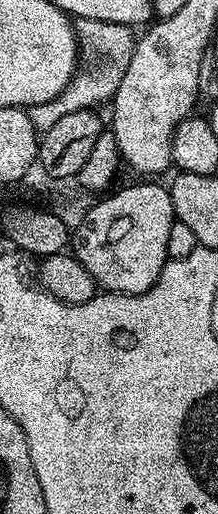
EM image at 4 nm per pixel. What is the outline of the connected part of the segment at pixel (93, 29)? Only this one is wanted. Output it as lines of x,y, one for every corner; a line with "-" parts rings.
79,19
76,20
75,30
80,46
85,47
89,51
98,51
101,54
101,59
105,63
97,63
90,71
84,71
84,69
76,72
75,78
72,83
66,87
65,91
60,95
58,99
52,99
46,103
40,103
38,107
28,108
29,116
33,118
33,126
38,129
48,128
49,124
54,119
60,117
60,115
66,115
72,111
80,111
88,108
90,105
97,105
93,103
101,103
104,101
112,100
114,93
117,91
117,79
114,76
109,76
109,67
117,67
116,69
124,69
127,64
131,61
131,53
133,52
133,45
135,42
135,31
132,27
124,27
122,23
108,23
107,21
97,21
95,19

